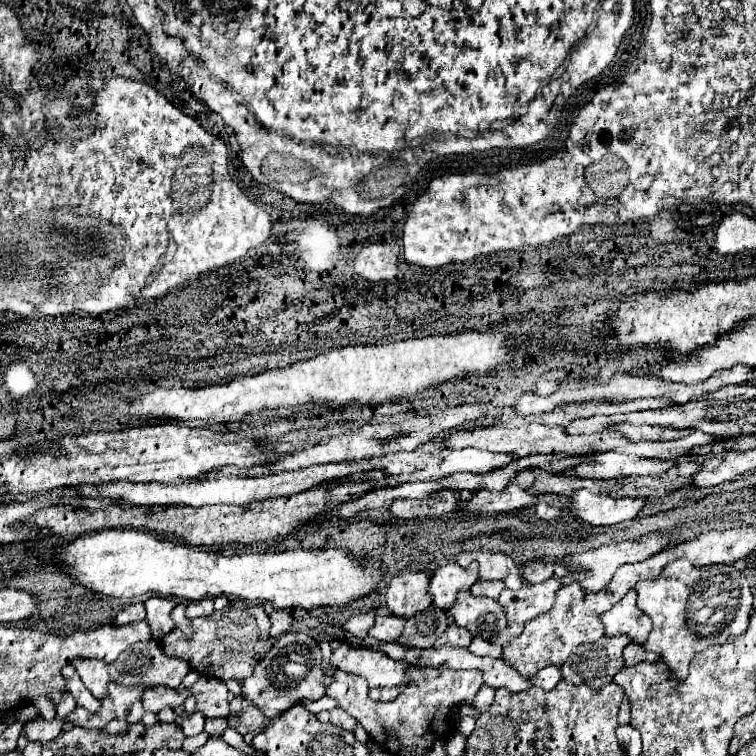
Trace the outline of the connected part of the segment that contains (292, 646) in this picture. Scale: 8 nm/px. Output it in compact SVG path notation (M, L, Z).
M290 633L290 639L278 637L270 653L266 653L266 657L256 665L254 673L242 681L244 697L254 701L256 707L260 707L264 715L270 719L282 715L300 699L316 701L324 697L326 695L324 689L326 689L326 681L322 669L322 653L318 643L310 639L306 633Z

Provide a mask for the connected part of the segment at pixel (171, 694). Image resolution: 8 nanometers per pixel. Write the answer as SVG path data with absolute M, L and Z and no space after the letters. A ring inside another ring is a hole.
M158 685L154 689L146 689L146 693L144 693L144 709L158 713L166 705L172 705L172 707L182 705L188 695L190 695L190 691L176 691L176 689L170 689L166 685Z

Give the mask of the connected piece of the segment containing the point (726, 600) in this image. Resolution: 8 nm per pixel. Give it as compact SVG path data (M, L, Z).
M678 559L666 565L658 579L640 581L636 591L638 607L652 619L652 631L644 647L658 651L676 679L688 677L688 667L696 653L720 645L728 637L742 635L752 611L748 581L734 565L694 567L686 559Z

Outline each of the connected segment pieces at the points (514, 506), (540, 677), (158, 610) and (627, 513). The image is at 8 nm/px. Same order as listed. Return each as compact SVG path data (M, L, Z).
M522 471L512 484L502 491L491 492L486 490L476 491L471 500L462 504L462 508L470 512L481 513L510 513L528 508L536 503L536 495L528 492L536 479L534 471Z
M548 665L548 667L540 669L540 671L530 679L530 683L536 685L536 687L542 687L544 691L550 691L550 689L556 687L556 683L560 681L560 677L562 677L562 675L560 675L560 669L554 667L554 665Z
M150 597L144 605L148 611L146 621L152 629L152 635L156 641L162 641L162 637L174 629L174 621L172 621L170 613L176 607L176 601L168 599L168 597Z
M582 489L576 495L570 497L570 505L566 505L566 511L572 513L574 517L578 517L580 521L588 523L588 525L600 525L600 527L610 527L610 525L620 525L624 521L638 521L642 519L642 515L638 517L638 513L642 513L642 509L646 507L648 499L630 499L630 497L612 497L608 493L594 493L590 489Z

